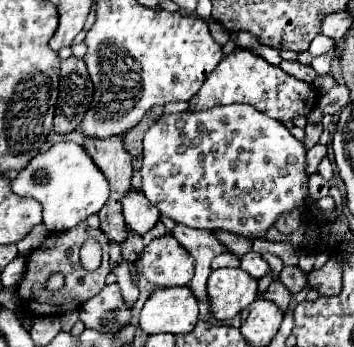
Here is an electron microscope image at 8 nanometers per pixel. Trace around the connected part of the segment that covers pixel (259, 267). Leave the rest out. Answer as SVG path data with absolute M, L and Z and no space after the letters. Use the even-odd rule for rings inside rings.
M249 252L249 254L245 254L245 256L241 256L241 268L243 270L247 270L253 278L263 278L271 268L269 268L269 264L261 258L261 254L257 254L257 252Z

